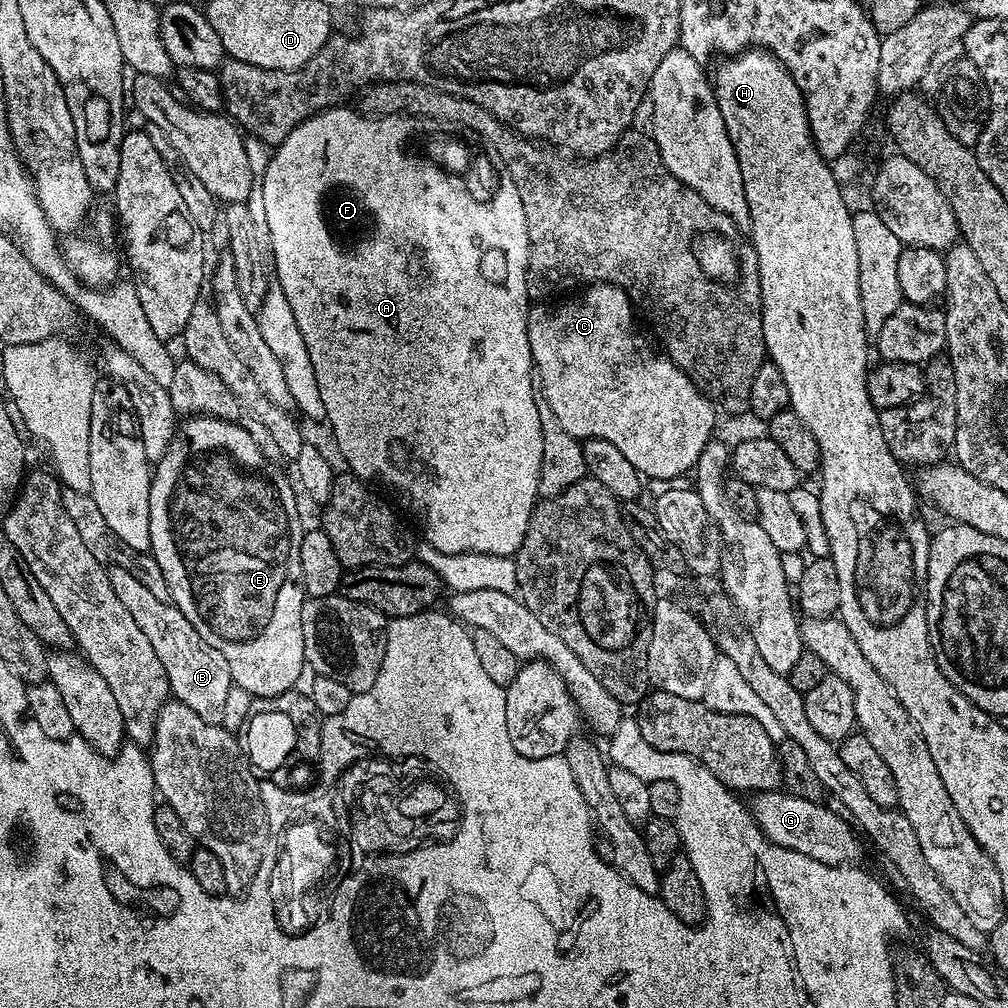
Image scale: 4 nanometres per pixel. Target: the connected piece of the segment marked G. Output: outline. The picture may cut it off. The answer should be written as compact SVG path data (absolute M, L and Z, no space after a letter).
M786 790L757 792L751 800L751 814L771 844L806 854L806 858L814 858L814 862L826 862L830 866L852 866L859 861L856 859L860 856L861 837L857 829L839 811L831 812L827 803L798 798Z

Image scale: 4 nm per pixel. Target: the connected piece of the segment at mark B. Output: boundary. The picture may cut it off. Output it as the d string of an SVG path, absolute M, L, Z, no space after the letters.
M112 568L108 577L110 586L114 586L114 594L122 598L122 606L126 606L134 622L138 622L138 630L142 630L142 634L150 638L150 646L154 646L154 654L158 654L166 670L171 695L190 706L190 710L194 710L198 718L222 725L226 697L234 685L230 670L219 652L215 652L202 639L194 626L190 626L190 622L177 610L175 604L154 598L148 587L138 578L134 578L134 574L121 568Z

